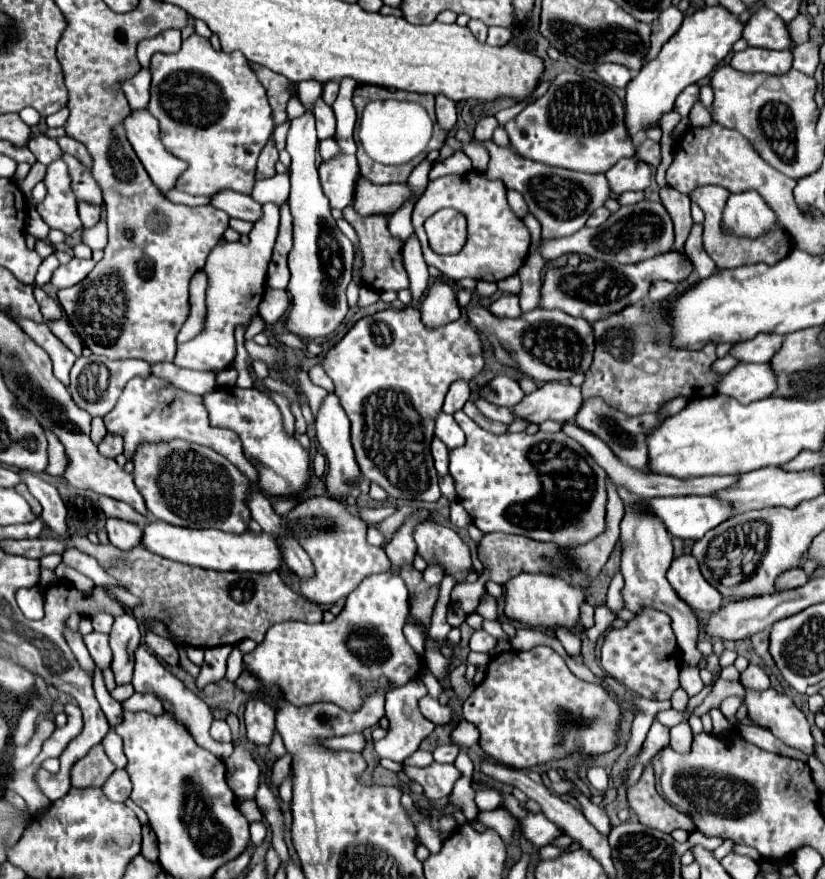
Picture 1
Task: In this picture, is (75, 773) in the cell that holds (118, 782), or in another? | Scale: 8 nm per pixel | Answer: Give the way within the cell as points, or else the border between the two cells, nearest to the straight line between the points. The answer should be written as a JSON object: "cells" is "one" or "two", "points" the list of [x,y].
{"cells":"two","points":[[101,788],[104,785],[104,782],[106,782],[106,780],[117,769]]}

